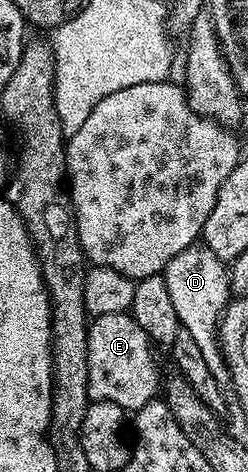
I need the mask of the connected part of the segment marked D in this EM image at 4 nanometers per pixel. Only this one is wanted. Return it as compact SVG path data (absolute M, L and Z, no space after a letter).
M193 246L174 254L164 267L163 278L170 301L180 319L180 327L185 328L194 338L198 350L202 350L202 358L206 366L210 366L210 374L220 385L229 383L228 363L224 361L224 352L220 349L220 317L230 303L230 276L223 261L212 253L209 248Z

